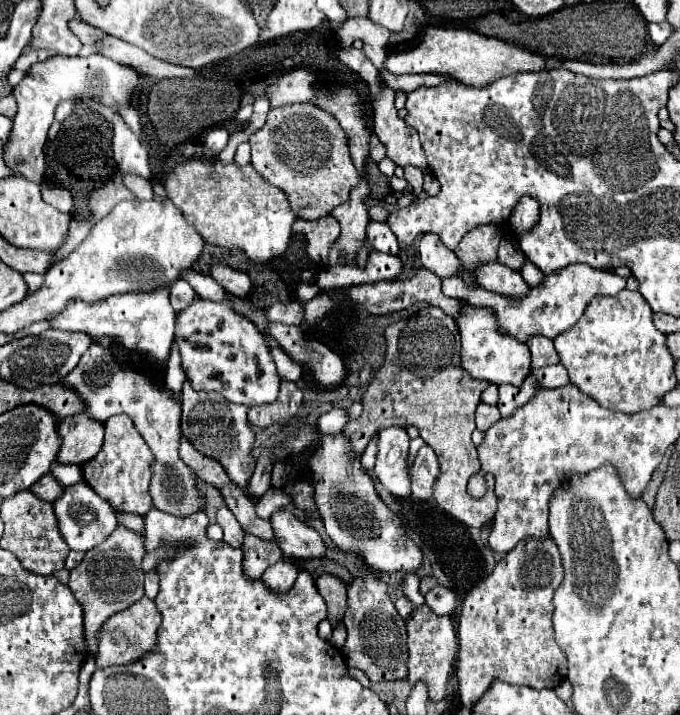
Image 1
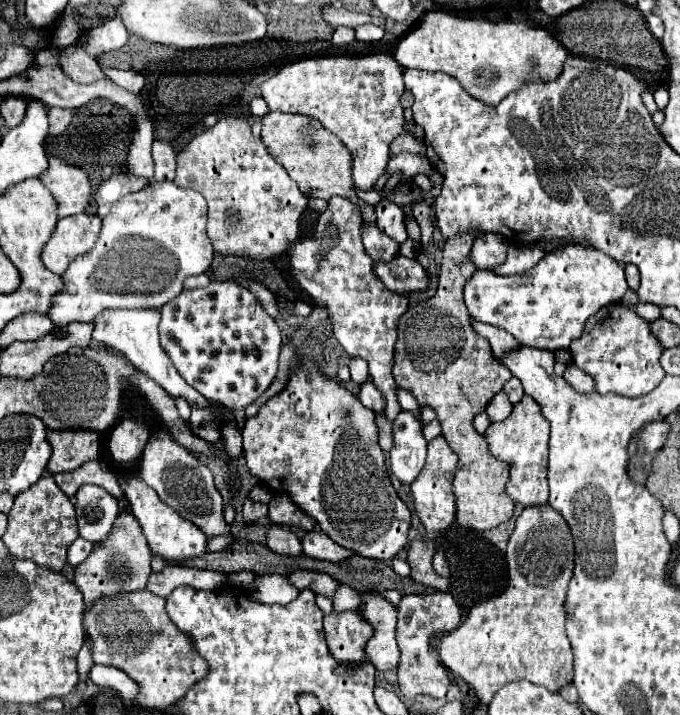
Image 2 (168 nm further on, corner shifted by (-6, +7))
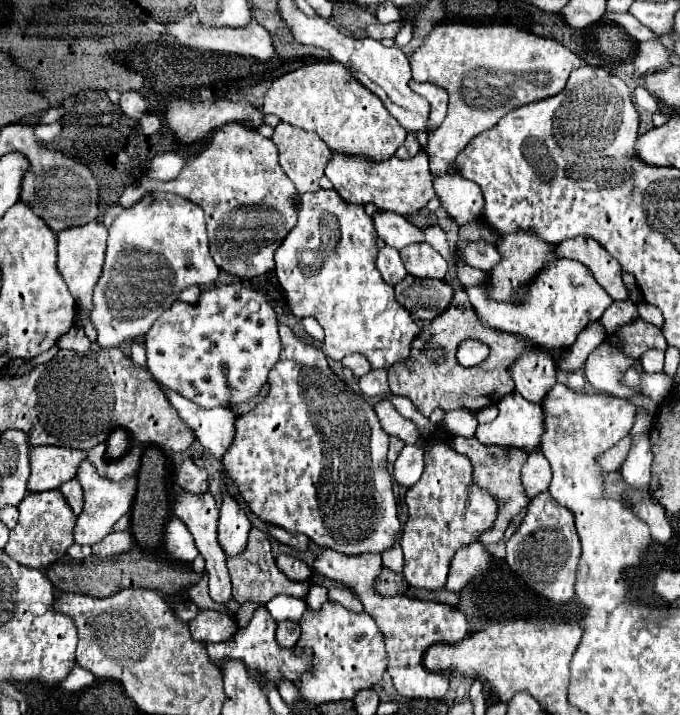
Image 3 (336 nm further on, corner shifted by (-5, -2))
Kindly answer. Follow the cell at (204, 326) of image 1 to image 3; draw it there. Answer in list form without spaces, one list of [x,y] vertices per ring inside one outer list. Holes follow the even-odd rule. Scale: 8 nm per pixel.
[[[242,284],[214,286],[200,292],[196,302],[176,302],[154,322],[146,334],[146,366],[154,378],[178,392],[180,396],[200,404],[202,408],[234,406],[238,402],[254,398],[264,386],[268,372],[278,362],[280,338],[278,338],[278,318],[272,302],[258,290]]]

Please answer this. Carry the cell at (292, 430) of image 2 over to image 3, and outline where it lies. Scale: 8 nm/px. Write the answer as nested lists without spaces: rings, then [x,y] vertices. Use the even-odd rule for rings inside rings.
[[[280,324],[280,340],[282,354],[268,376],[268,396],[254,410],[236,418],[234,440],[222,458],[228,480],[266,524],[304,534],[314,544],[342,554],[388,550],[400,532],[386,468],[388,434],[382,430],[374,408],[330,370],[328,358],[318,348],[300,342],[284,324]]]

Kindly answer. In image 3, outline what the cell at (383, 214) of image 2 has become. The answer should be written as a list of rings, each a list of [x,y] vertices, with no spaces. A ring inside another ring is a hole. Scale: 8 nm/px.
[[[378,210],[378,212],[374,212],[372,218],[374,218],[378,238],[382,238],[386,246],[402,250],[408,244],[424,242],[424,232],[394,212]]]

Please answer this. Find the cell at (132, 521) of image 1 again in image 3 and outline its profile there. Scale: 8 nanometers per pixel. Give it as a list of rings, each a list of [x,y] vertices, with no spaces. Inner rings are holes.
[[[68,480],[66,484],[60,486],[60,492],[64,494],[64,498],[70,504],[72,512],[78,516],[82,512],[82,504],[84,504],[84,500],[82,500],[82,486],[78,484],[78,480]]]

